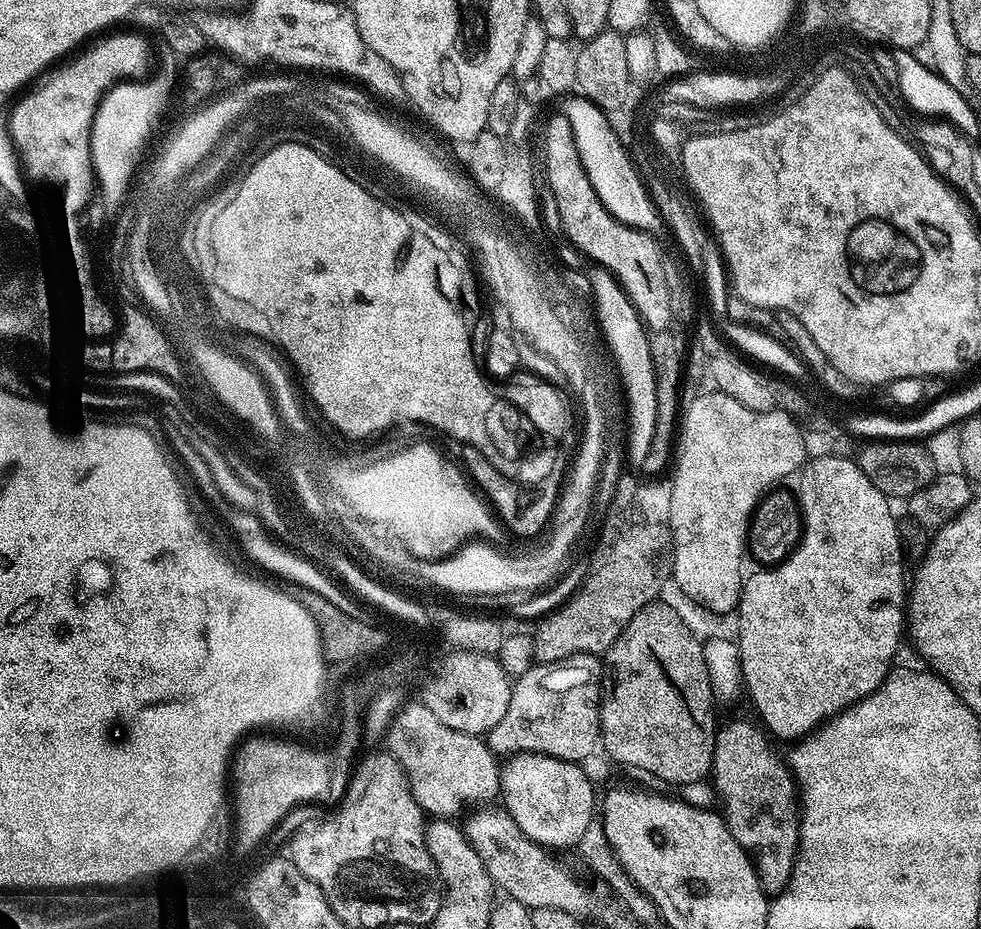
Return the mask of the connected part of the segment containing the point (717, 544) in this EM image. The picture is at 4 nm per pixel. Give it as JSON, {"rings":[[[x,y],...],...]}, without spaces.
{"rings":[[[709,394],[699,403],[687,405],[682,412],[682,422],[683,418],[684,425],[681,423],[678,428],[680,453],[676,452],[674,456],[676,469],[672,472],[672,493],[666,505],[666,524],[672,534],[670,576],[678,582],[687,598],[709,611],[735,613],[740,607],[740,591],[745,582],[745,577],[740,576],[740,567],[746,559],[749,521],[769,489],[779,485],[783,476],[803,469],[806,436],[801,425],[788,413],[779,410],[755,412],[723,394]]]}

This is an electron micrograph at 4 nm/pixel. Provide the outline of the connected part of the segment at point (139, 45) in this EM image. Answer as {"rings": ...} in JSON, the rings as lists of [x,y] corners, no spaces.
{"rings":[[[108,36],[105,40],[99,40],[95,41],[97,44],[93,48],[85,47],[83,49],[85,52],[81,56],[73,55],[65,68],[57,67],[55,69],[57,72],[37,92],[23,97],[20,112],[16,112],[16,137],[21,139],[19,147],[21,154],[27,157],[28,164],[34,168],[36,176],[43,176],[46,183],[53,184],[62,192],[63,198],[68,199],[68,208],[87,209],[92,192],[94,196],[91,130],[101,97],[117,82],[139,81],[150,72],[148,44],[142,37]]]}

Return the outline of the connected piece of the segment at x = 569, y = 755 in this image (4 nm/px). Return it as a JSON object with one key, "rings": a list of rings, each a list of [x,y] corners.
{"rings":[[[575,655],[569,657],[568,660],[559,660],[556,664],[538,664],[533,663],[530,668],[522,673],[521,676],[515,677],[512,685],[512,693],[510,694],[509,706],[502,720],[498,722],[496,728],[487,733],[486,743],[493,752],[497,754],[515,754],[518,752],[541,752],[544,756],[553,756],[559,760],[570,760],[573,762],[584,762],[584,759],[591,754],[595,748],[601,743],[600,735],[600,706],[602,703],[602,688],[600,692],[600,676],[595,672],[595,659],[589,658],[587,655]]]}

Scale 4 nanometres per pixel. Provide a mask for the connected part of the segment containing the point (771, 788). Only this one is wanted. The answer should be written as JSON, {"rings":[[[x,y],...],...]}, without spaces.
{"rings":[[[728,724],[717,731],[710,780],[718,796],[720,794],[724,799],[722,815],[728,822],[730,834],[734,834],[744,851],[754,858],[762,890],[769,897],[775,898],[790,882],[796,851],[800,848],[798,790],[785,763],[781,759],[779,761],[768,746],[769,737],[759,727],[756,728],[750,724]]]}

